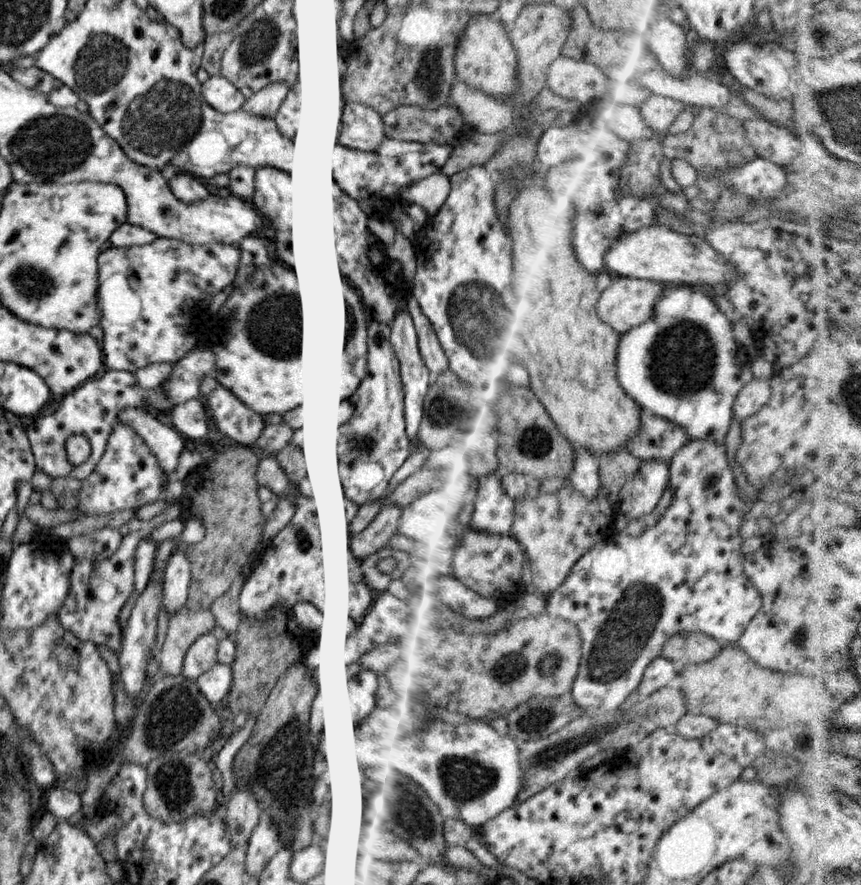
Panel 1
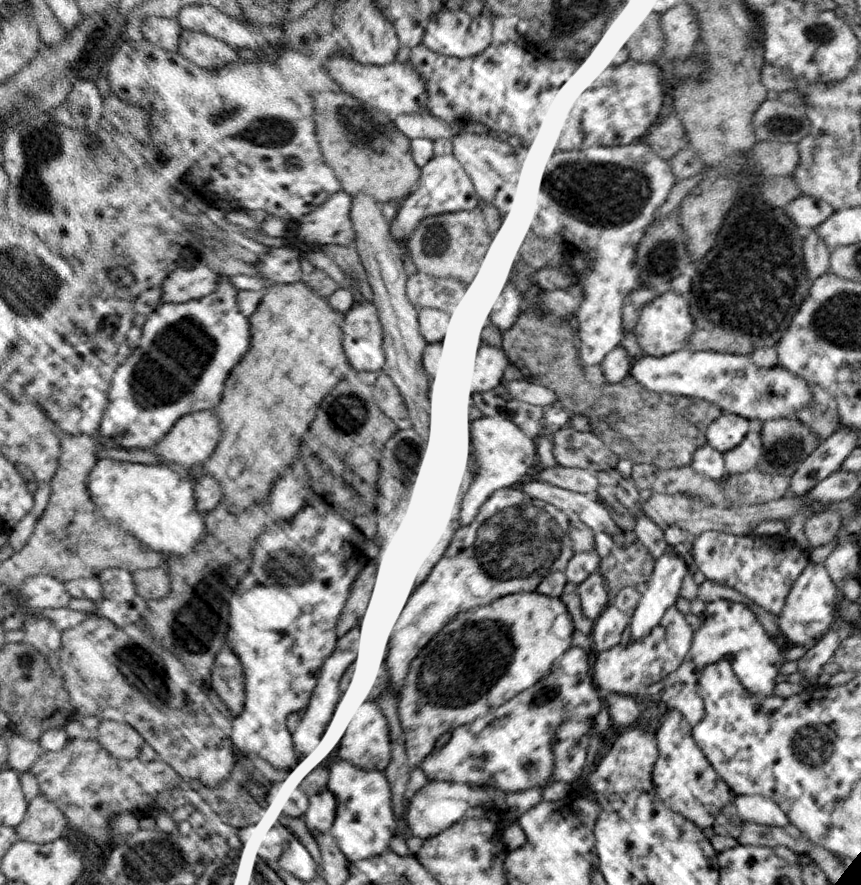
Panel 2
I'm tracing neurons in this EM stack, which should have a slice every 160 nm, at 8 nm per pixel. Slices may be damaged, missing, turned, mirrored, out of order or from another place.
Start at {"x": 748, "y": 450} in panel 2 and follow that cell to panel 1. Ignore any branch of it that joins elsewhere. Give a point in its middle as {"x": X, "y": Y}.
{"x": 203, "y": 654}

